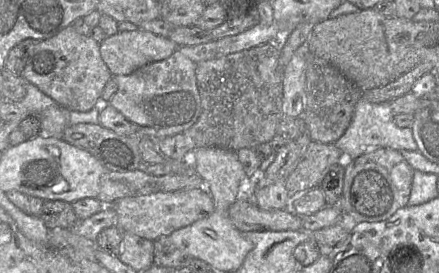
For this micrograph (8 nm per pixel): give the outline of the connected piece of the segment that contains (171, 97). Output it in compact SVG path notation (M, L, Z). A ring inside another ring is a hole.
M176 49L164 60L149 63L129 75L113 76L118 90L108 104L136 124L137 133L156 140L182 133L195 124L201 114L195 70L196 63Z

